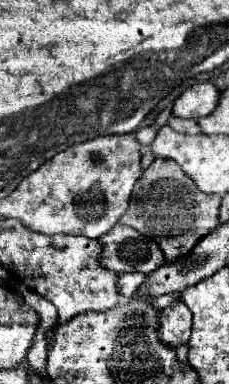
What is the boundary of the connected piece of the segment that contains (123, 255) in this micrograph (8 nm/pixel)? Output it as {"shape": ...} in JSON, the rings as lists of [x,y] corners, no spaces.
{"shape":[[[116,224],[108,234],[100,238],[100,242],[104,246],[102,262],[106,264],[106,268],[118,274],[150,274],[166,262],[160,246],[154,242],[146,242],[146,238],[130,226]]]}

